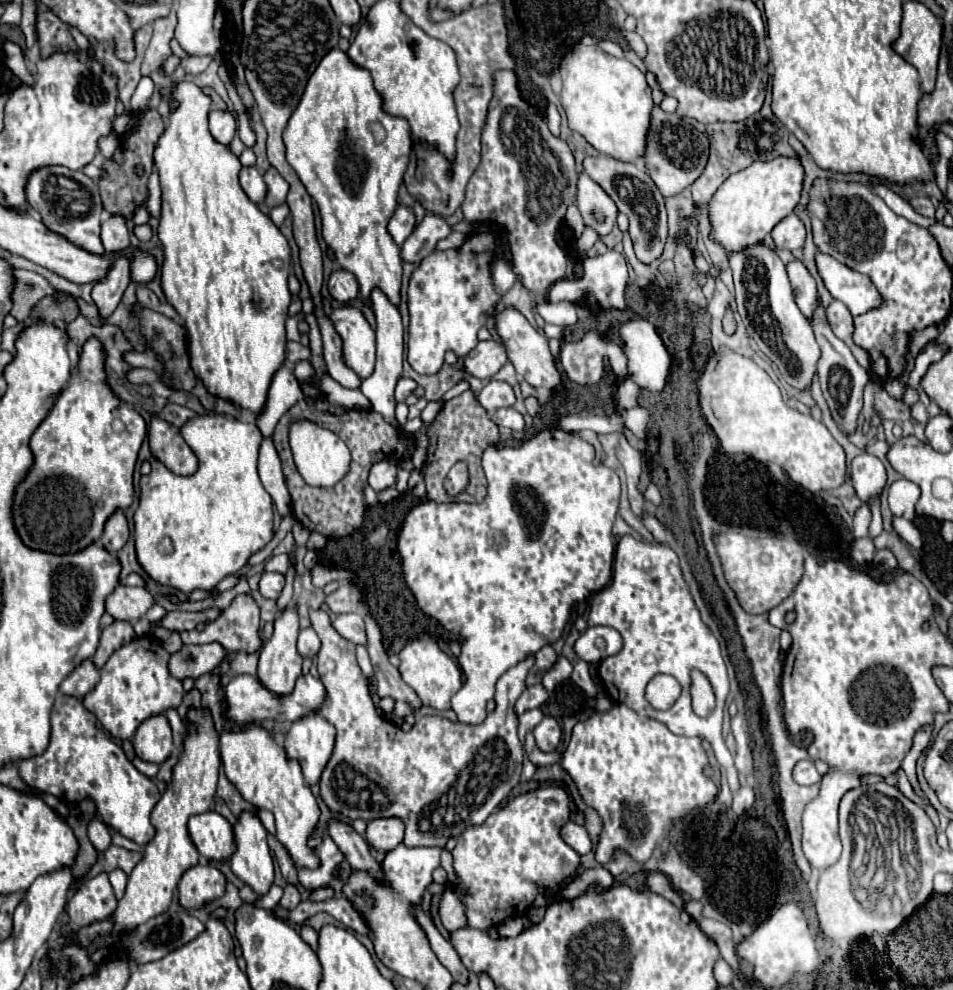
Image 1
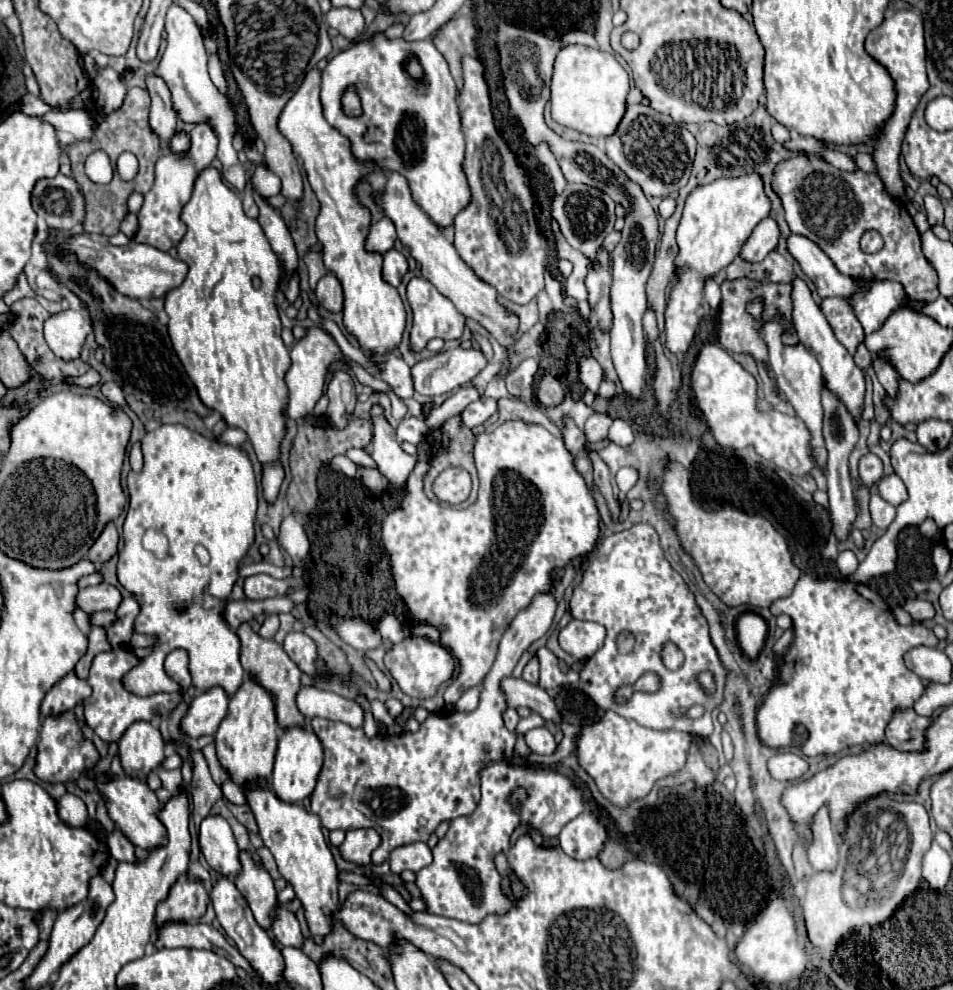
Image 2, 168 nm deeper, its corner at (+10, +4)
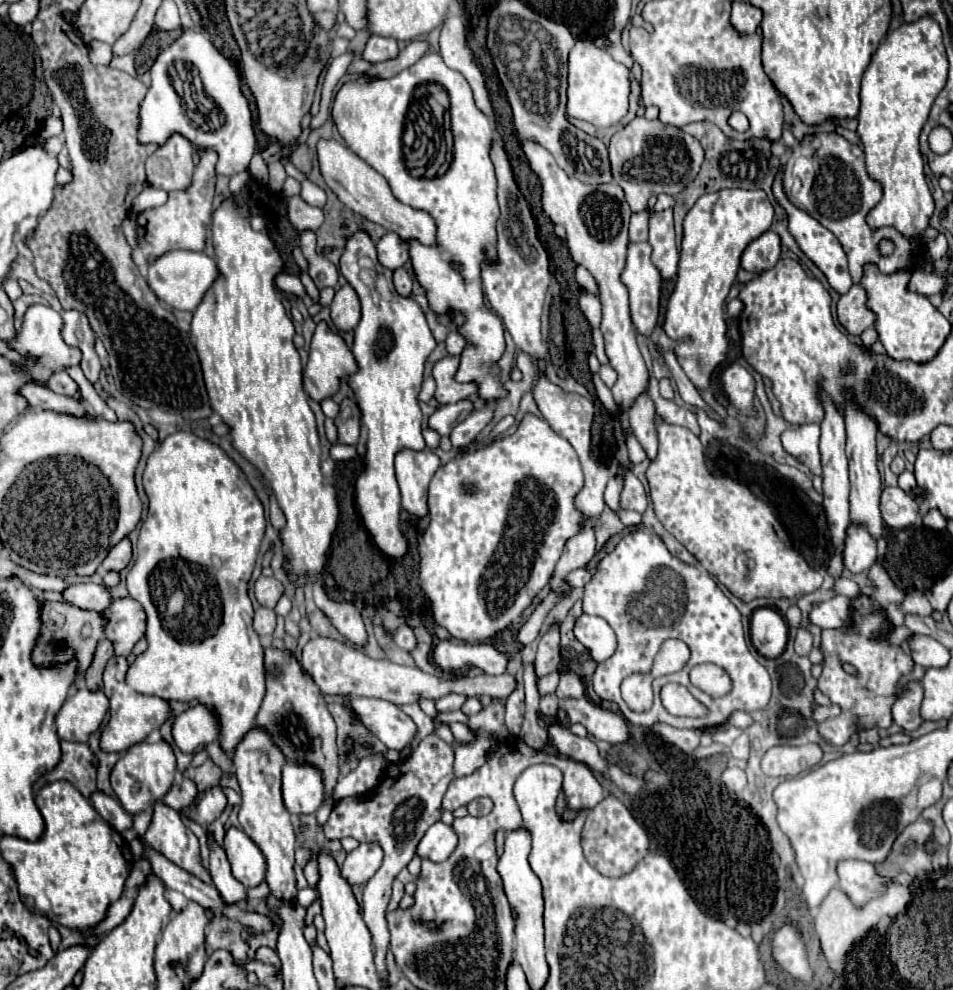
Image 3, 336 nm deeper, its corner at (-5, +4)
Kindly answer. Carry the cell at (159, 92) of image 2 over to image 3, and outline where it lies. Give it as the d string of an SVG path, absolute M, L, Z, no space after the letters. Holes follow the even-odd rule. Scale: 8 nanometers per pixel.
M173 135L145 163L147 183L165 191L187 189L191 185L193 169L193 145L181 135Z

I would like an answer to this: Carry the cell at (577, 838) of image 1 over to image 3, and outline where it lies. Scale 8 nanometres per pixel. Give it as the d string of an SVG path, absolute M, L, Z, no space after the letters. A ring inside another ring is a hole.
M613 795L605 797L605 801L595 805L587 815L587 821L581 833L581 845L589 865L595 867L605 877L621 877L631 873L631 869L635 869L635 865L649 853L647 833L625 809L625 805Z

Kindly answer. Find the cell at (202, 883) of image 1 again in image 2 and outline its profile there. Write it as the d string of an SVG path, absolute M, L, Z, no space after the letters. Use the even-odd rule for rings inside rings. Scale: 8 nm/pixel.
M182 875L156 909L156 925L166 921L198 921L208 907L208 891L196 877Z

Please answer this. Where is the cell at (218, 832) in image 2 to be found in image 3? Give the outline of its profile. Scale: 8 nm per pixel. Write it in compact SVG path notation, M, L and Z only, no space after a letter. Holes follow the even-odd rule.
M231 827L225 833L223 847L227 851L227 859L233 869L233 877L243 883L247 889L257 887L265 879L267 863L261 849L243 833L241 829Z

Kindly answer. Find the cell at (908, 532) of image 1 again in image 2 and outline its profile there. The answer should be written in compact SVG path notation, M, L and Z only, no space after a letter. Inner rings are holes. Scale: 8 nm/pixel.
M872 493L872 497L870 497L870 515L872 515L872 523L876 527L886 529L894 521L896 509L888 501L884 501L878 493Z

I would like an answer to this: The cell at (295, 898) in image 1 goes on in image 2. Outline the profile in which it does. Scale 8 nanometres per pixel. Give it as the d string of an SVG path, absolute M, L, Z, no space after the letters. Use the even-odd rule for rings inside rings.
M276 903L276 909L272 909L272 929L270 931L280 945L302 947L302 931L300 931L298 919L282 903Z

